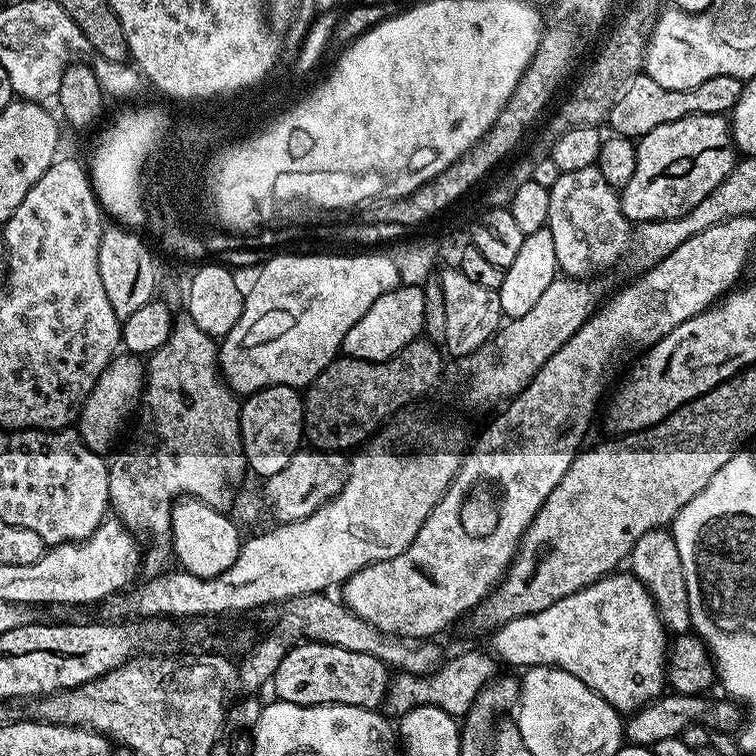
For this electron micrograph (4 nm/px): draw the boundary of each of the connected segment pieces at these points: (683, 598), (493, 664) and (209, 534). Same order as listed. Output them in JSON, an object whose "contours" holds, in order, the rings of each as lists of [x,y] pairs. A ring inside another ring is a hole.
{"contours":[[[[655,528],[642,534],[642,538],[638,538],[638,542],[634,542],[632,547],[630,571],[641,580],[648,593],[652,595],[665,629],[672,634],[687,633],[692,628],[692,619],[690,602],[686,594],[686,574],[682,574],[682,558],[678,558],[678,546],[671,531]]],[[[487,651],[484,652],[464,652],[453,660],[445,659],[434,672],[423,674],[400,672],[393,675],[388,681],[386,708],[389,710],[387,711],[403,714],[413,707],[429,704],[430,707],[440,707],[452,717],[463,717],[464,713],[470,710],[474,698],[478,698],[480,691],[487,686],[489,680],[493,679],[497,671],[495,670],[498,667],[497,661]]],[[[191,498],[175,501],[172,506],[171,542],[175,563],[183,571],[198,574],[200,578],[214,578],[222,574],[222,570],[234,566],[240,553],[242,535],[236,527],[237,523],[227,511],[211,508],[206,502]]]]}

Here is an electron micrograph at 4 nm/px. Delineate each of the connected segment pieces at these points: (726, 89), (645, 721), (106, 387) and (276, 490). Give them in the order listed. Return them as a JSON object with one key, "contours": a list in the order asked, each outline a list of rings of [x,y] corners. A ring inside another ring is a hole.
{"contours":[[[[641,74],[626,86],[626,94],[614,102],[614,110],[610,110],[607,123],[612,124],[611,131],[618,136],[639,138],[645,136],[654,126],[666,126],[666,122],[678,122],[687,116],[702,114],[731,113],[736,107],[738,98],[744,92],[745,81],[733,76],[715,76],[702,82],[697,88],[690,90],[666,90],[666,86],[658,86],[654,78]]],[[[661,694],[644,708],[631,713],[624,724],[624,740],[632,746],[654,746],[666,738],[683,737],[690,726],[700,724],[703,728],[716,732],[735,733],[742,724],[742,708],[731,698],[711,700],[711,695],[682,696]],[[716,731],[716,732],[715,732]]],[[[132,354],[117,355],[108,365],[108,369],[98,378],[94,390],[86,398],[84,408],[80,411],[78,431],[84,444],[90,446],[90,450],[101,454],[111,453],[112,443],[119,438],[120,431],[123,430],[124,423],[128,420],[128,415],[132,411],[133,413],[137,411],[144,395],[146,368],[141,361],[139,364],[136,360],[139,359]]],[[[304,446],[294,454],[294,458],[290,458],[290,462],[286,462],[286,466],[282,466],[282,470],[278,470],[278,474],[270,474],[266,477],[263,481],[265,496],[263,499],[266,504],[266,499],[268,499],[268,504],[272,507],[273,521],[281,524],[298,522],[302,518],[310,518],[310,514],[314,514],[314,510],[318,510],[326,502],[330,502],[330,498],[337,496],[344,485],[345,475],[346,456],[344,452],[325,452],[322,448]]]]}

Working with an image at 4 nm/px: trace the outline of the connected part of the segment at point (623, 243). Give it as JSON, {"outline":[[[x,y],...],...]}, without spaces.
{"outline":[[[595,166],[561,172],[558,182],[548,189],[550,218],[547,228],[554,234],[556,266],[563,275],[592,278],[603,268],[612,268],[620,255],[629,251],[634,240],[633,221],[626,218],[620,205],[620,192],[602,178]]]}

